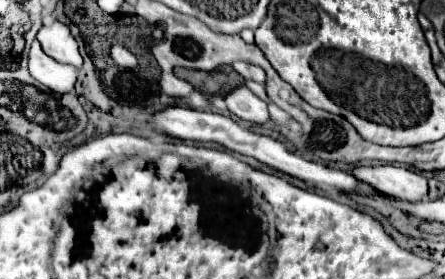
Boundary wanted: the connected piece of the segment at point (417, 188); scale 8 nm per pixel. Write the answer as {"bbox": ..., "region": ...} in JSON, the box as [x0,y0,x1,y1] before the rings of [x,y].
{"bbox":[351,164,429,202],"region":[[[393,164],[359,166],[351,174],[371,184],[373,188],[381,190],[387,196],[401,198],[407,202],[427,200],[427,192],[429,192],[427,178],[405,166],[393,166]]]}

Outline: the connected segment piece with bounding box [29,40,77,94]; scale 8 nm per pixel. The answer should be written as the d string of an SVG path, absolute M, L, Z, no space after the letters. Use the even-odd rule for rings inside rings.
M35 40L29 52L29 72L31 76L47 86L51 92L71 92L77 80L77 70L69 64L59 64L53 58L49 58L43 50L41 44Z

